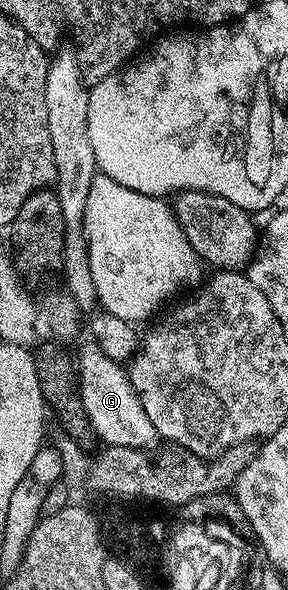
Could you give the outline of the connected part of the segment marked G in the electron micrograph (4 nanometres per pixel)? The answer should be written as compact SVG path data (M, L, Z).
M89 342L80 352L80 360L78 356L78 395L84 413L88 415L88 422L93 433L104 439L105 445L126 446L140 449L151 449L151 444L158 440L154 426L150 422L150 418L146 418L146 414L142 410L142 402L138 398L138 394L134 390L134 386L128 380L128 374L125 365L121 361L110 358L95 343Z

